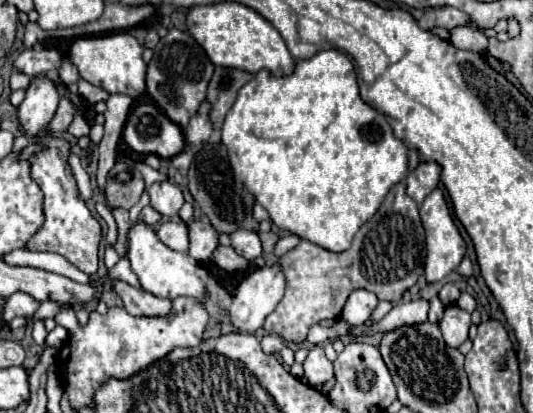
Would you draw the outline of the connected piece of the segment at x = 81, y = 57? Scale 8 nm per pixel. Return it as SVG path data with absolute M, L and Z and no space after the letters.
M123 31L123 33L103 35L103 37L75 39L71 45L69 61L77 65L79 75L91 85L105 89L107 93L123 93L135 99L145 93L147 63L143 61L141 53L143 53L143 47L137 43L137 39Z

